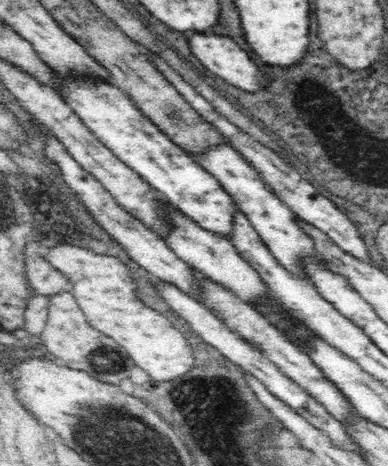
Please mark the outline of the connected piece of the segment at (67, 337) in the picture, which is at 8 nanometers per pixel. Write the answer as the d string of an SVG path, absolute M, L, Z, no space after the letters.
M70 288L50 296L48 320L36 340L46 346L48 352L57 358L57 362L87 372L89 376L105 383L118 385L120 381L129 378L130 370L134 368L134 360L124 347L112 337L88 325L86 315L78 307Z

